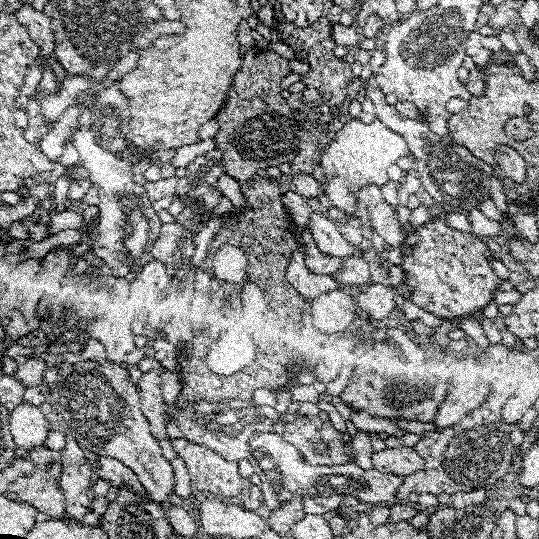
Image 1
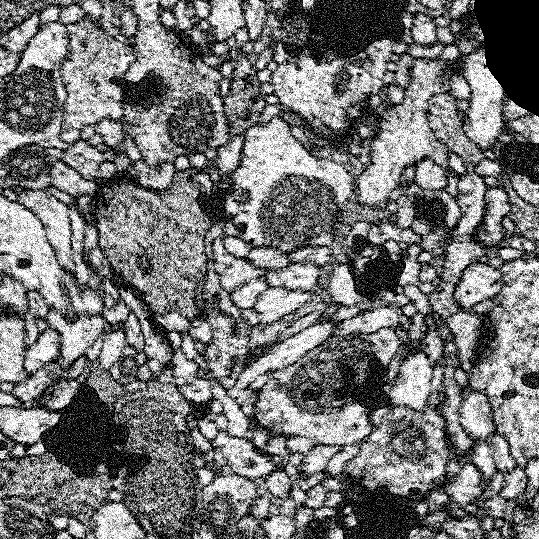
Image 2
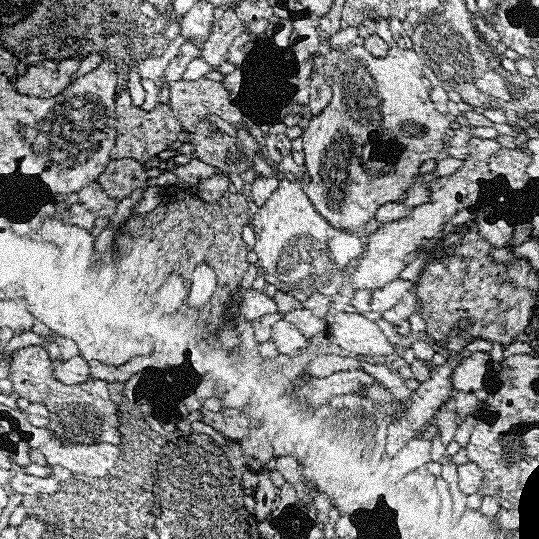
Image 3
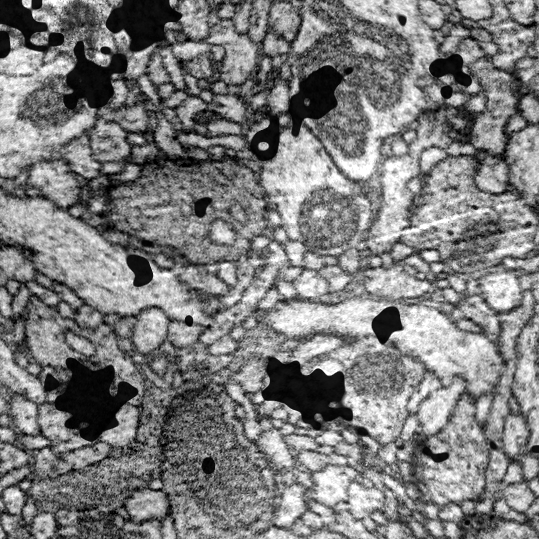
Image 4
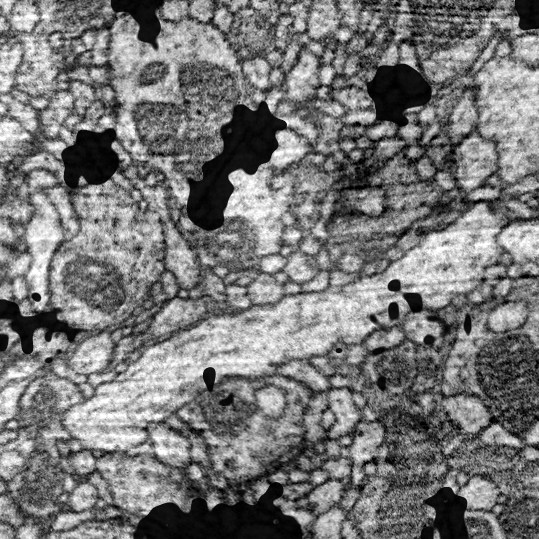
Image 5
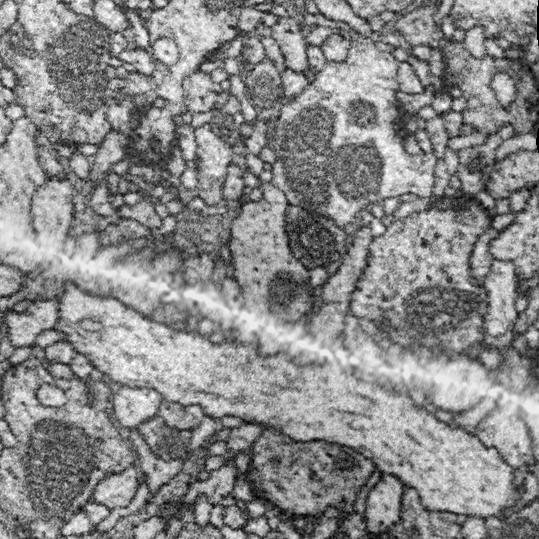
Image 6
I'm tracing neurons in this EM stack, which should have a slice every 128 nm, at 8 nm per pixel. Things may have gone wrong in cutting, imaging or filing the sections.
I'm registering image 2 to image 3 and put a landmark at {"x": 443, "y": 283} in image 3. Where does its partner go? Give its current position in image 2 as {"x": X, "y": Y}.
{"x": 421, "y": 222}

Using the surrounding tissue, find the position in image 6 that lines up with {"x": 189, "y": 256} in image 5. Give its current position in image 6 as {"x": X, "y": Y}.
{"x": 330, "y": 294}

